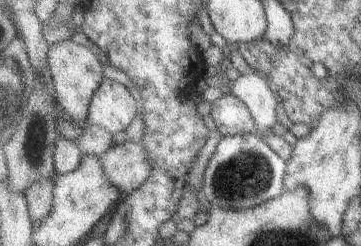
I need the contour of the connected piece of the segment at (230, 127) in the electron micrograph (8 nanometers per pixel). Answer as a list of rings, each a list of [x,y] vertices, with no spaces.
[[[236,94],[222,96],[212,104],[212,115],[218,131],[224,136],[256,131],[256,119],[250,107]]]

